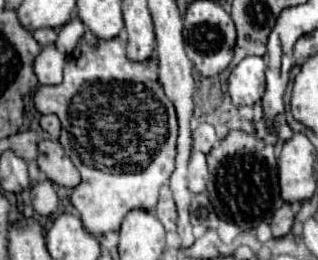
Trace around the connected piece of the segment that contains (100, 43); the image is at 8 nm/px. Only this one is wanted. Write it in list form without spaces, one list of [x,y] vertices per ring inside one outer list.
[[[86,31],[78,47],[68,55],[64,67],[64,81],[52,87],[38,87],[34,93],[34,107],[40,115],[54,113],[62,123],[62,147],[80,171],[80,183],[70,197],[78,209],[88,233],[104,235],[118,231],[124,215],[136,207],[154,209],[160,187],[174,171],[178,121],[170,99],[158,83],[158,63],[154,57],[146,61],[132,61],[126,55],[126,41],[122,37],[98,39]]]

